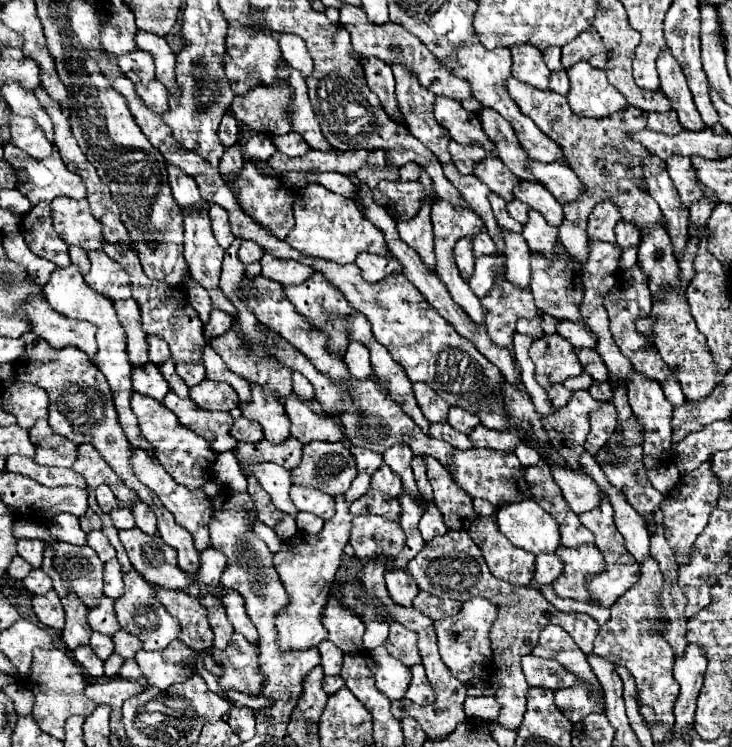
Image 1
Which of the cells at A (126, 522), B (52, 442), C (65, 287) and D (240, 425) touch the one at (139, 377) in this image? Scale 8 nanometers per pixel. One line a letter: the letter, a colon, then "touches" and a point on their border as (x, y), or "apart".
A: apart
B: apart
C: touches (131, 379)
D: apart

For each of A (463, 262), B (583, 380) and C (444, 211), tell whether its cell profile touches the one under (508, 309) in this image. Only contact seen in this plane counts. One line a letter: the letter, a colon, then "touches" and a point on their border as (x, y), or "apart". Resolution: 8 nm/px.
A: apart
B: apart
C: touches (483, 311)

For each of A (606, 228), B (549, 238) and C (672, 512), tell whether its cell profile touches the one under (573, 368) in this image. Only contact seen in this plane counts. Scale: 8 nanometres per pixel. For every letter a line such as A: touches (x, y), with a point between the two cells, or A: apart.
A: apart
B: apart
C: apart

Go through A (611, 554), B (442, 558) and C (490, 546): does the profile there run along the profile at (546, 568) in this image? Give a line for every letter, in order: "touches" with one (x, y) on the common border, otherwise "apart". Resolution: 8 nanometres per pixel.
A: apart
B: touches (533, 587)
C: touches (534, 571)

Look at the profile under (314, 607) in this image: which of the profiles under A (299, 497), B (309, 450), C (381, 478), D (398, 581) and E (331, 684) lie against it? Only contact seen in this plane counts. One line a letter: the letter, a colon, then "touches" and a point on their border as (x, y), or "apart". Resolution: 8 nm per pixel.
A: touches (335, 510)
B: touches (355, 474)
C: touches (373, 474)
D: apart
E: apart

